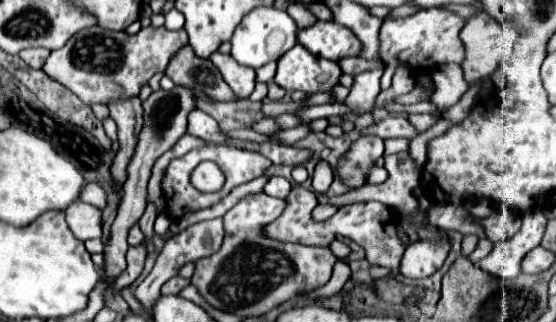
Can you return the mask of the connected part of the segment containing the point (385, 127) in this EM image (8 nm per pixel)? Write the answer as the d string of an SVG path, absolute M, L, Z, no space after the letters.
M387 117L379 123L373 123L369 127L365 127L361 131L361 135L365 133L373 133L381 139L387 139L387 137L407 137L407 139L413 139L413 127L411 123L405 119L405 117Z

